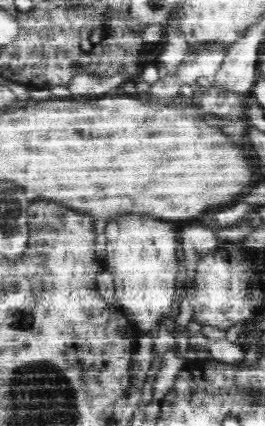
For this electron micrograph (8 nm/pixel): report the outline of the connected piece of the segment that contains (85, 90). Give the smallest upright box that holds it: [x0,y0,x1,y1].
[71,68,129,100]

